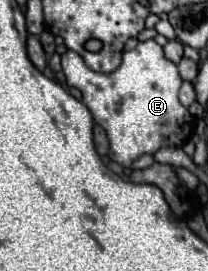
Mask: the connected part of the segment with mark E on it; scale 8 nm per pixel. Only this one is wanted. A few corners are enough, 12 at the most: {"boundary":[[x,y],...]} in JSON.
{"boundary":[[154,39],[112,73],[62,55],[110,159],[186,141],[182,79]]}

